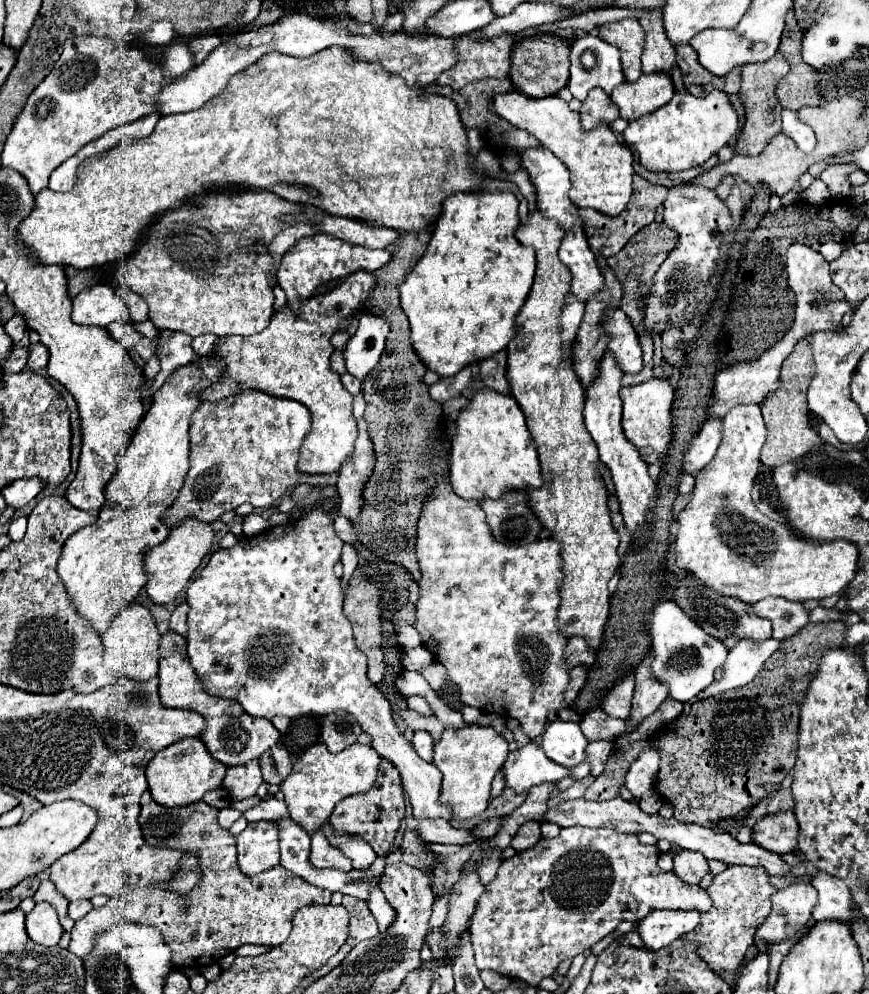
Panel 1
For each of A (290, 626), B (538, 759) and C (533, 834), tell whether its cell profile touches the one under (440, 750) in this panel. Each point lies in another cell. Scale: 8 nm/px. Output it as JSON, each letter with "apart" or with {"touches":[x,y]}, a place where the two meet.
{"A":{"touches":[440,789]},"B":{"touches":[505,760]},"C":"apart"}

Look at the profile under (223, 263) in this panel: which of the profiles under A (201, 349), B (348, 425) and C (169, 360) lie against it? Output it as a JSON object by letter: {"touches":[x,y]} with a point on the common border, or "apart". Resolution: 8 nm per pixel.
{"A":{"touches":[205,333]},"B":{"touches":[254,333]},"C":{"touches":[183,333]}}

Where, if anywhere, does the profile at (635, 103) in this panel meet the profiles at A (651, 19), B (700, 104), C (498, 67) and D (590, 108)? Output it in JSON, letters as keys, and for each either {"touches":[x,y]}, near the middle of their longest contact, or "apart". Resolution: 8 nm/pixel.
{"A":{"touches":[657,71]},"B":{"touches":[653,111]},"C":"apart","D":{"touches":[614,104]}}

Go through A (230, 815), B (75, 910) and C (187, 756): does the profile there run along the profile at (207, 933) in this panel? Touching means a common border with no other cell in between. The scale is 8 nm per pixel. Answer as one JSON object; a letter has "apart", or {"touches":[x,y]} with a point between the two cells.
{"A":{"touches":[219,822]},"B":{"touches":[84,915]},"C":{"touches":[166,805]}}

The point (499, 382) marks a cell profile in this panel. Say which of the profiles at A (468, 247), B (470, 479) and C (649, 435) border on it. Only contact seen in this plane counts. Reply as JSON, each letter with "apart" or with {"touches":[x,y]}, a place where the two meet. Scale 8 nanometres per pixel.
{"A":{"touches":[493,354]},"B":{"touches":[497,391]},"C":"apart"}

